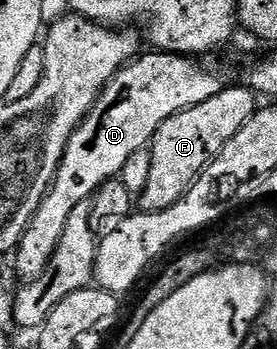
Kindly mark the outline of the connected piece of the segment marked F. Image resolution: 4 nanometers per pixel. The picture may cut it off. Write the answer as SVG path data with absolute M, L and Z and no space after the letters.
M226 85L219 96L211 96L211 100L203 100L203 104L195 104L164 122L155 132L153 141L148 147L151 156L151 172L147 175L147 188L139 195L139 206L142 211L171 208L185 193L193 187L197 177L204 172L217 153L251 120L251 116L259 109L258 95L248 85Z

